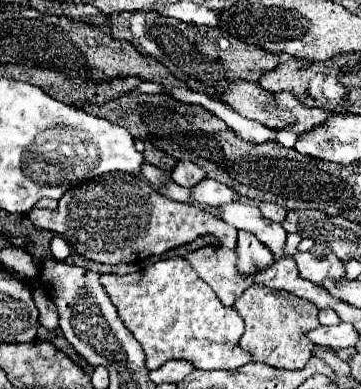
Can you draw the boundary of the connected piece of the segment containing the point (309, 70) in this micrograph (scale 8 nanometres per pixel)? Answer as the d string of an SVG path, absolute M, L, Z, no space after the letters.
M289 59L287 63L279 63L275 69L267 71L257 83L273 93L279 91L289 91L293 95L297 95L297 99L303 105L309 107L319 107L325 111L333 111L337 113L339 109L335 107L335 103L331 103L325 95L323 95L323 71L319 71L319 67L311 65L305 59Z

